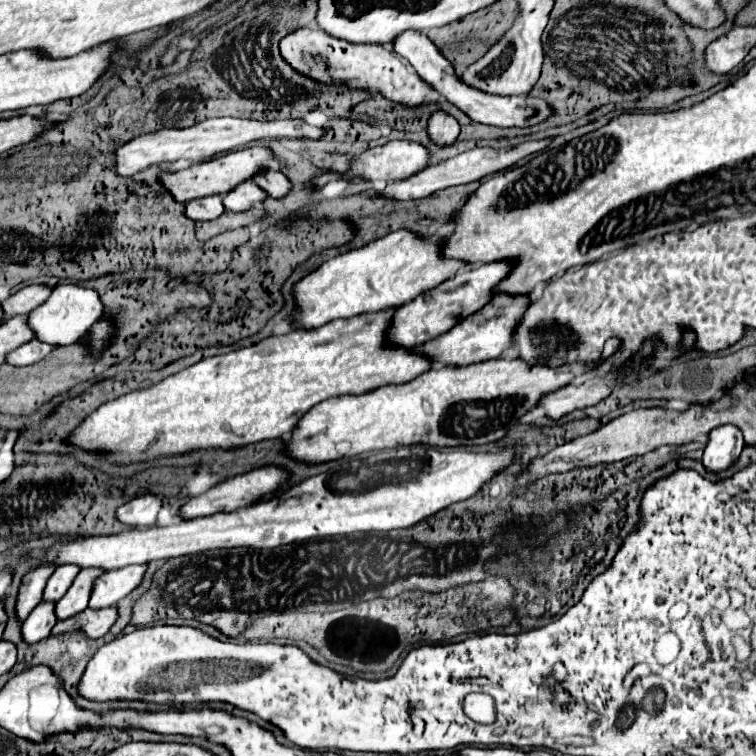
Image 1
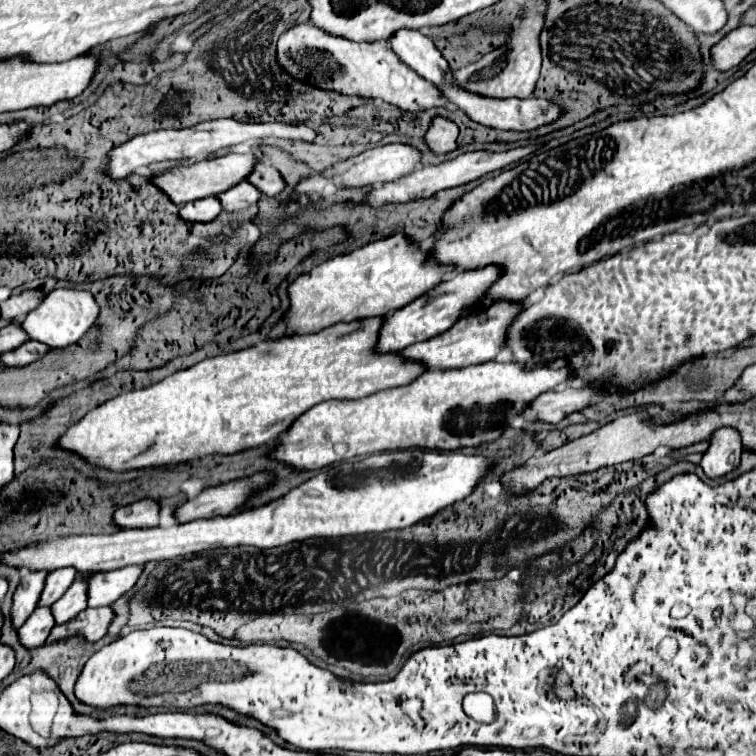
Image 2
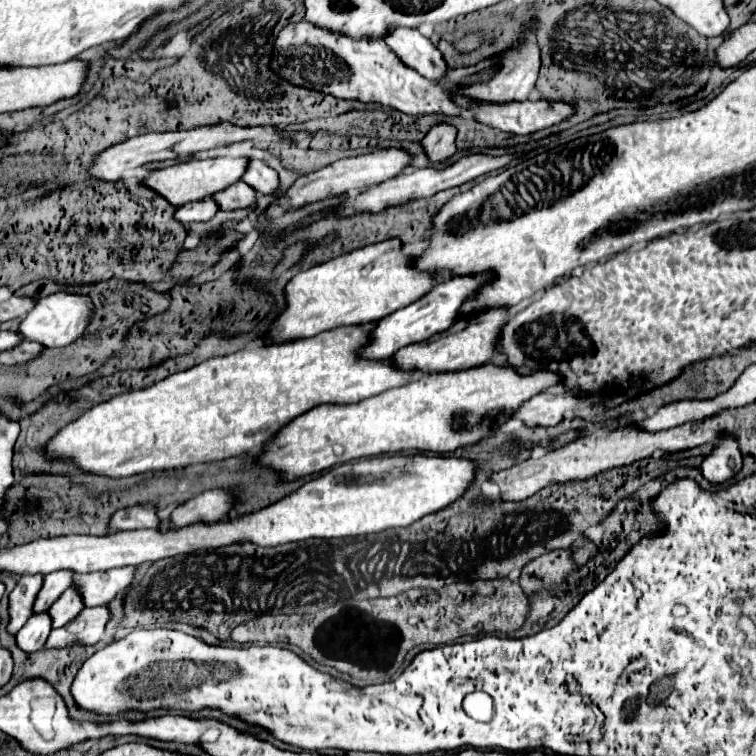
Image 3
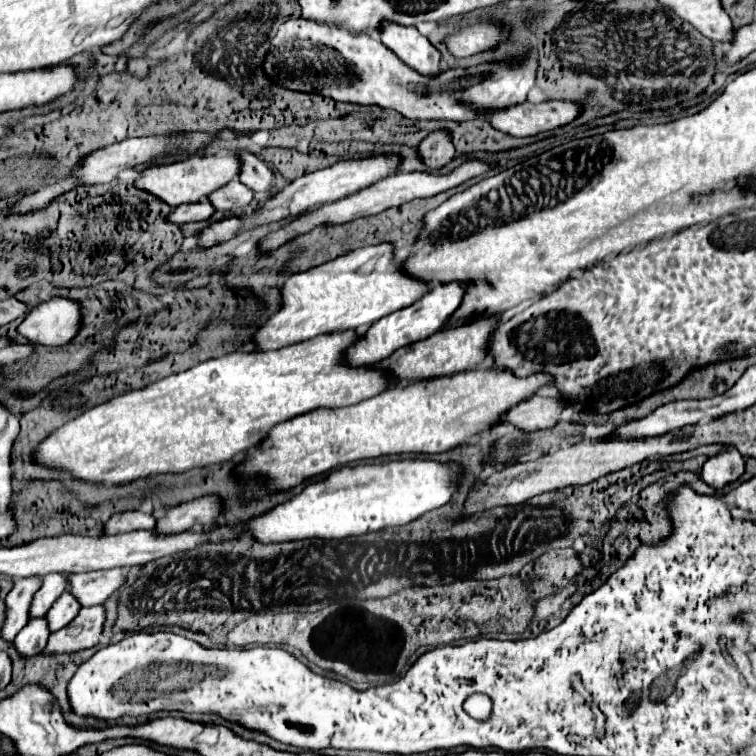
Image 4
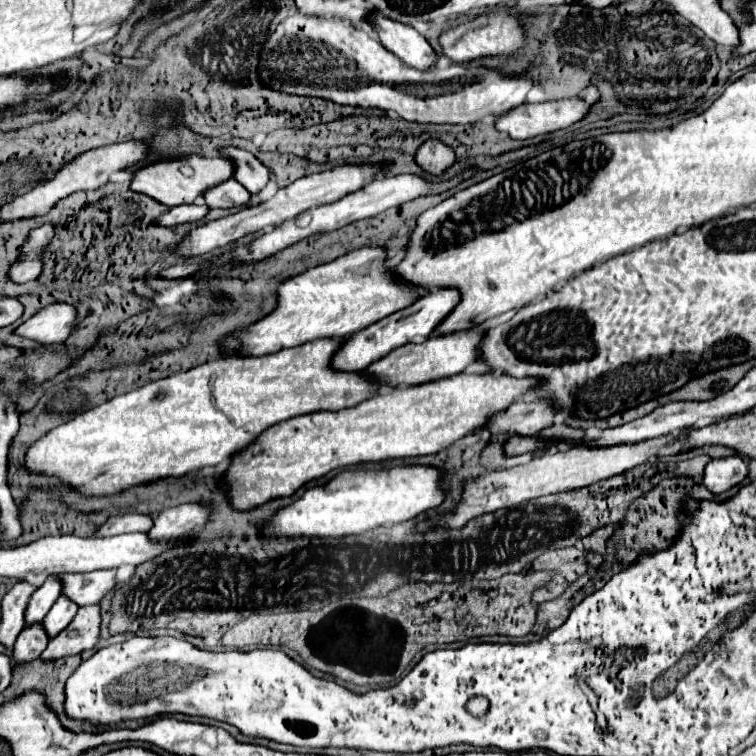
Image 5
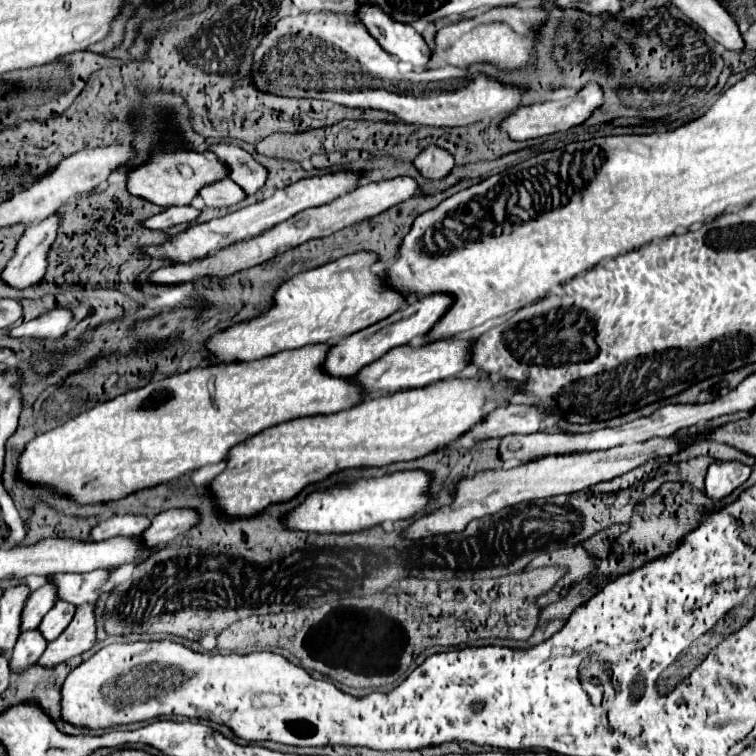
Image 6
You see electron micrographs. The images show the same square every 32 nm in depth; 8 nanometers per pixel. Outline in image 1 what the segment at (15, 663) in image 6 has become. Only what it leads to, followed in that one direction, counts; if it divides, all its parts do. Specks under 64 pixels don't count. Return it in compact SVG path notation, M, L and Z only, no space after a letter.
M40 602L24 620L22 636L26 642L34 644L48 636L56 624L56 602Z

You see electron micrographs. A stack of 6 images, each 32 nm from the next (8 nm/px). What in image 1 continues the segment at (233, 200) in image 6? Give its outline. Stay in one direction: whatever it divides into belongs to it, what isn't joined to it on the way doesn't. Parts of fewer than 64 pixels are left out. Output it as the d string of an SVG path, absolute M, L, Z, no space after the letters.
M248 180L246 184L240 184L232 192L228 192L228 196L224 198L224 206L226 206L226 210L246 212L246 210L254 208L256 204L264 202L266 198L268 198L268 194L262 188L258 188L258 184Z

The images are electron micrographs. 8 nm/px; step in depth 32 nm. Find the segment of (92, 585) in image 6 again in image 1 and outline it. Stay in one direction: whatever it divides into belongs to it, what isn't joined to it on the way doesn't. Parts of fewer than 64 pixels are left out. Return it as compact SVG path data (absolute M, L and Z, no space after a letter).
M136 564L120 570L112 570L100 576L92 588L90 608L108 608L116 606L126 598L134 588L138 588L146 576L148 564Z

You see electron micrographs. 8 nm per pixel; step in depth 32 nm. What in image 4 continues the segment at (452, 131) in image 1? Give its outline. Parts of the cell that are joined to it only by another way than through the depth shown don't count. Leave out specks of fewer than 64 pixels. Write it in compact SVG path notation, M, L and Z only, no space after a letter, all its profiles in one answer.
M432 130L418 146L420 150L420 156L422 160L426 162L426 166L430 170L436 170L444 164L448 164L456 150L454 150L454 144L452 144L452 134L450 130Z

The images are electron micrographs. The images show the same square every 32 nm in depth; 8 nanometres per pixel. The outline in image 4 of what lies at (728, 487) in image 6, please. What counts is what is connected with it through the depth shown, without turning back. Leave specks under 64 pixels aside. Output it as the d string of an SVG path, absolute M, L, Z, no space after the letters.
M730 444L710 456L702 466L702 478L712 488L724 488L728 482L734 482L744 472L744 458Z

